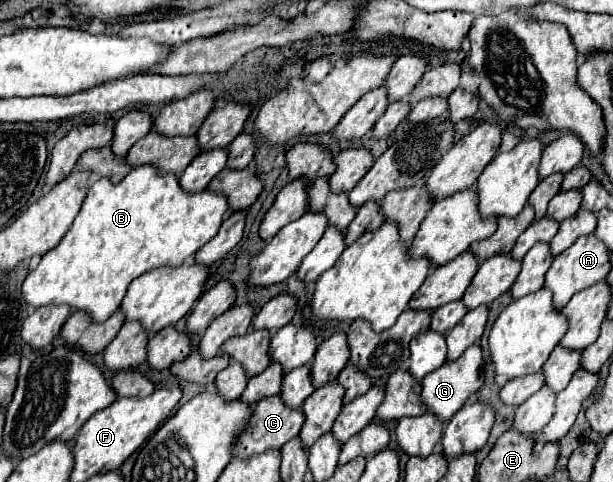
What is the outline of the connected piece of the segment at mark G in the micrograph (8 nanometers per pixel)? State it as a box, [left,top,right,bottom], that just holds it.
[423,344,483,422]

